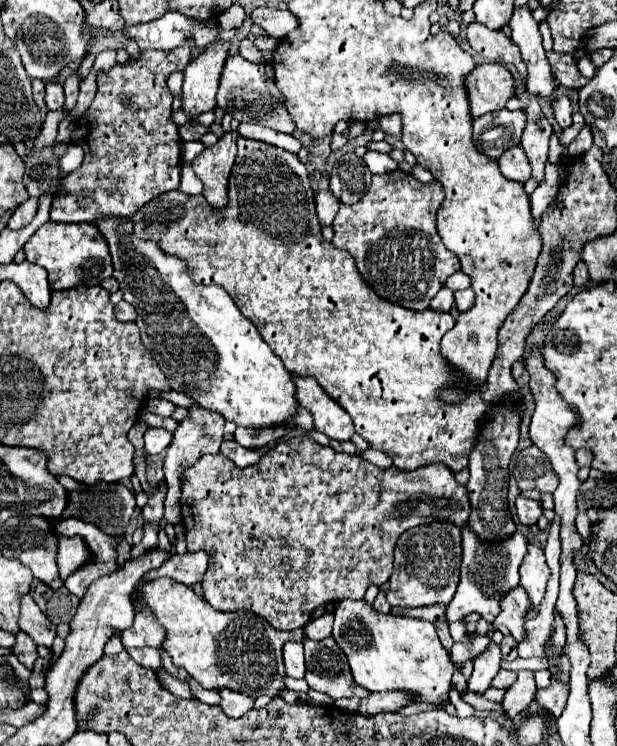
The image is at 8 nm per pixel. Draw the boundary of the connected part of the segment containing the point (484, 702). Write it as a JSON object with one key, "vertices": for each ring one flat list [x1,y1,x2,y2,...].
{"vertices":[[467,689,463,695,461,695,461,699,470,704,476,710,498,711,505,715,501,703,490,701,484,696,479,696,478,694,470,692,469,689]]}

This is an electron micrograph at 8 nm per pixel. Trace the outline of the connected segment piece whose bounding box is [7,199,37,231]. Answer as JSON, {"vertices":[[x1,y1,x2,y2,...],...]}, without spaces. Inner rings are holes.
{"vertices":[[27,199,23,205,19,205,19,209,11,215,9,219,9,229,11,231,17,231,17,229,23,229,25,225,29,225,33,221,37,213,37,199]]}

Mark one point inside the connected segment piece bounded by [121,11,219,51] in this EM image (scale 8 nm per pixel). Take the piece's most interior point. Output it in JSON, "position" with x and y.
{"position":[167,32]}

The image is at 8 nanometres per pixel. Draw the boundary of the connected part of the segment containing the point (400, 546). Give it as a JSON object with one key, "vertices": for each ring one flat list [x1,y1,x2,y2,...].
{"vertices":[[429,523,429,525,419,525,409,531,405,531,395,547,395,567,393,575,389,579,389,589,387,589,387,601,391,607,425,607,425,605,449,605,457,583,459,583,459,565,461,565,461,529,451,525,451,523]]}

